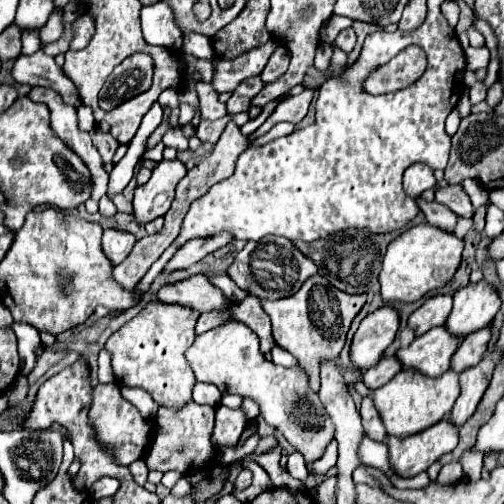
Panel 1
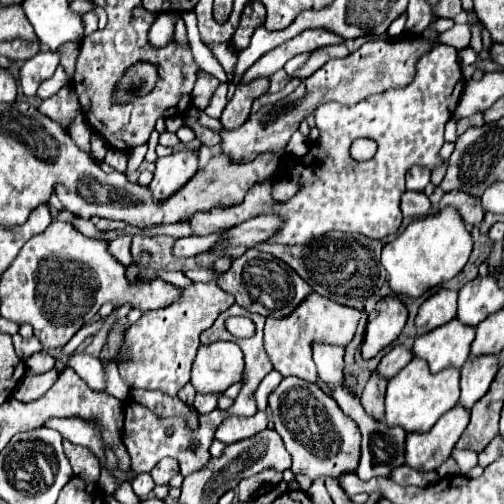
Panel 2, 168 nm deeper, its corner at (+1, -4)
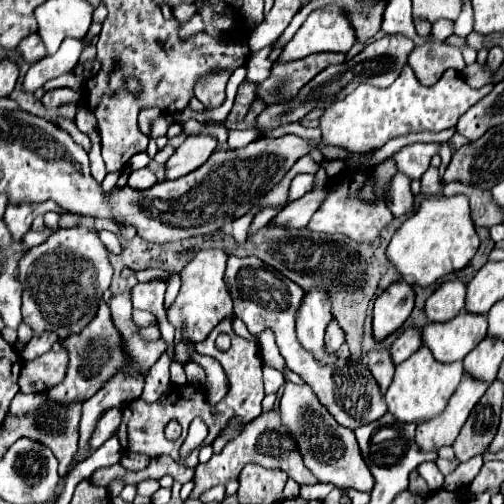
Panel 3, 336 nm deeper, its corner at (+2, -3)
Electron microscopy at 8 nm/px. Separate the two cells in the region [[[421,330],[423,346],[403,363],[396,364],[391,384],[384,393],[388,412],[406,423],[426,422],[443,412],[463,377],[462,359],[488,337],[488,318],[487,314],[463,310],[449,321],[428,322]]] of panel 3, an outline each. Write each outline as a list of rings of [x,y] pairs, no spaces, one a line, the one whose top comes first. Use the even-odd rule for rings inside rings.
[[[463,310],[449,321],[428,322],[421,330],[423,344],[431,350],[435,360],[441,363],[453,363],[465,359],[478,343],[488,337],[488,318],[487,314],[473,314]]]
[[[423,344],[411,357],[403,363],[396,364],[394,376],[384,393],[388,412],[401,422],[422,423],[436,417],[447,405],[451,395],[457,390],[464,374],[463,361],[441,363],[436,361],[431,350]]]

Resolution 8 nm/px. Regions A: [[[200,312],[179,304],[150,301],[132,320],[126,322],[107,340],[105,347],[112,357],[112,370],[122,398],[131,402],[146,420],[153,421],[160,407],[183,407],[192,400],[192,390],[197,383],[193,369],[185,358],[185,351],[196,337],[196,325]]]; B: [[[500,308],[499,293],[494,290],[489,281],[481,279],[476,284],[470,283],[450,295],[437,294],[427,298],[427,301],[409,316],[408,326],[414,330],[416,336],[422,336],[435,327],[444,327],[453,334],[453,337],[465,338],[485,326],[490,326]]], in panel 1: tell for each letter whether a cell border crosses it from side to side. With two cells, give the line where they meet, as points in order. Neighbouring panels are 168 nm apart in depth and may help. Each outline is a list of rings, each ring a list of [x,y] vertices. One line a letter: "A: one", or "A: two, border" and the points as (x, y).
A: two, border (120, 386), (141, 387), (159, 407)
B: two, border (451, 294), (452, 305), (444, 327)

